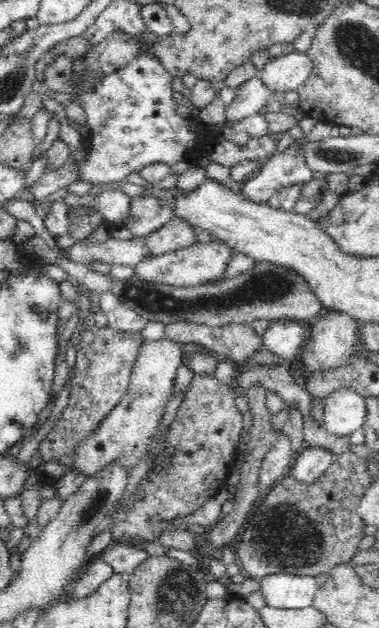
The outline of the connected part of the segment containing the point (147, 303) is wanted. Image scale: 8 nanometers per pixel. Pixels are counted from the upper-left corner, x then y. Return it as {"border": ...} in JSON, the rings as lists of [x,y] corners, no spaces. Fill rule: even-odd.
{"border":[[[255,261],[253,267],[235,278],[224,277],[193,287],[155,284],[145,282],[137,276],[128,280],[113,279],[111,292],[148,321],[165,325],[193,322],[213,327],[237,324],[250,326],[255,320],[272,323],[292,319],[309,326],[318,320],[317,315],[324,308],[305,277],[287,267],[265,261]]]}

